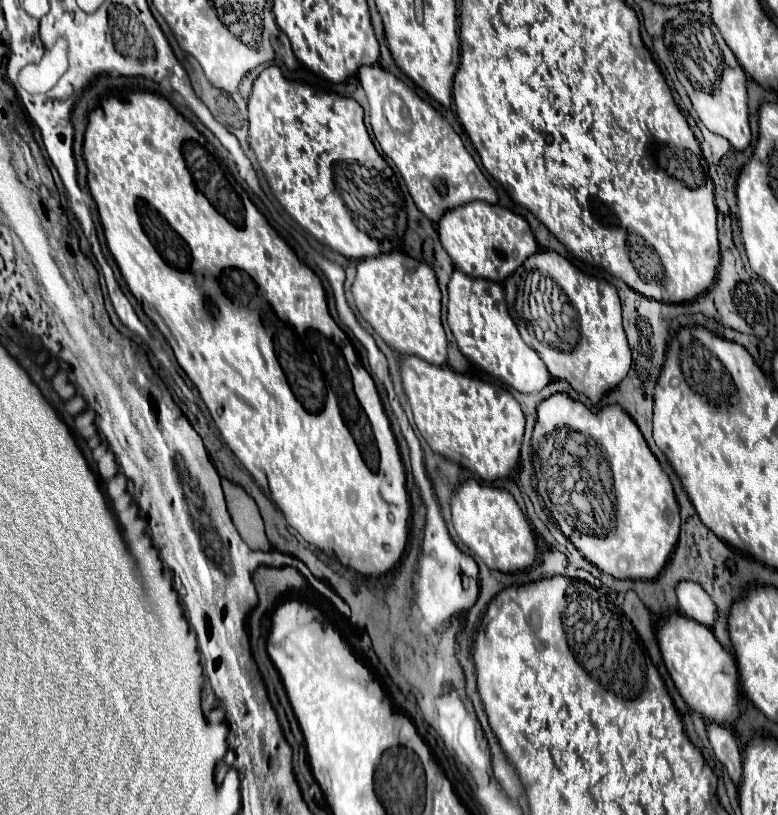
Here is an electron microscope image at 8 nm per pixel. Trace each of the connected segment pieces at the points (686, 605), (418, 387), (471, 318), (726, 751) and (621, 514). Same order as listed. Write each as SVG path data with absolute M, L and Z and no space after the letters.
M680 581L676 585L676 595L678 595L678 605L680 613L706 625L712 627L716 619L716 607L708 593L694 581Z
M416 355L402 359L400 377L416 427L436 453L478 473L484 481L510 475L520 457L524 413L508 389L456 373L446 365L426 363Z
M454 269L448 283L448 295L448 327L454 333L460 351L472 363L482 367L490 375L506 381L520 393L542 391L552 381L542 359L522 341L508 313L504 289L500 283L488 279L474 279L460 269Z
M714 721L706 725L706 731L708 731L708 739L718 761L726 767L730 779L738 785L742 781L742 757L740 757L740 749L734 739L734 733Z
M568 393L544 399L532 435L532 463L538 495L584 559L616 579L654 579L664 569L680 535L678 501L668 475L620 405L592 413Z

